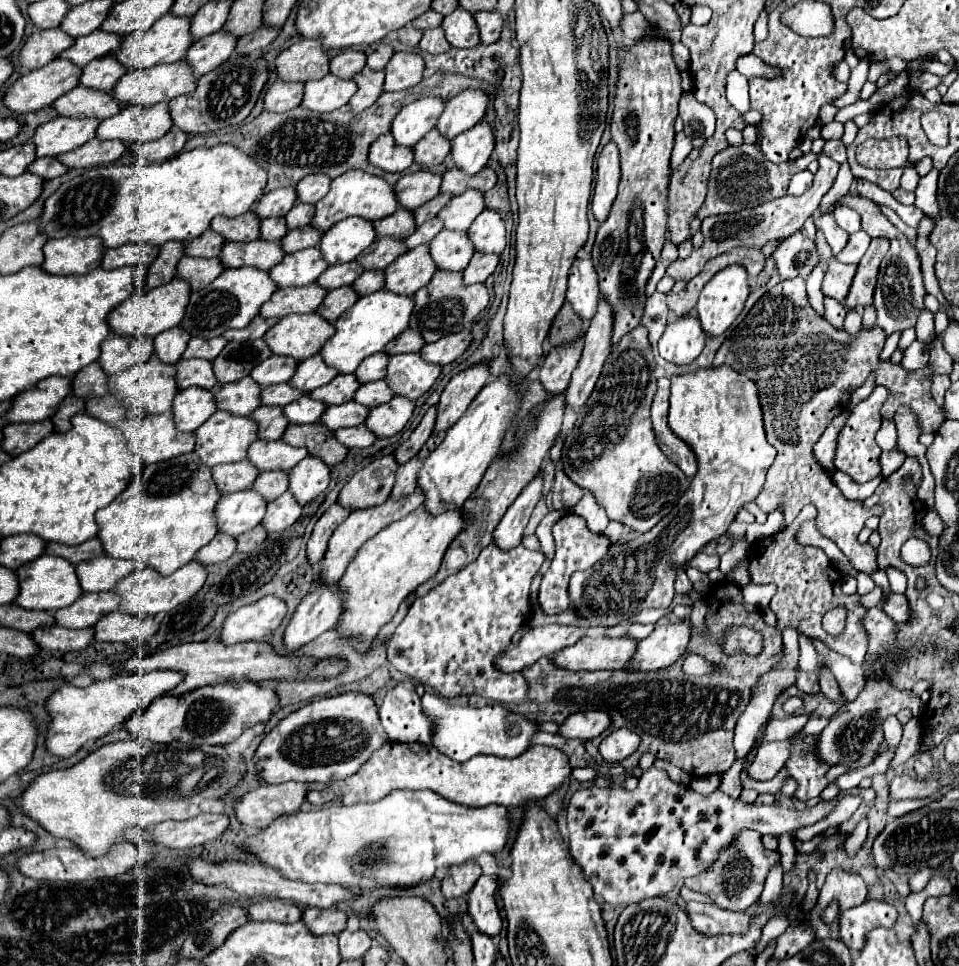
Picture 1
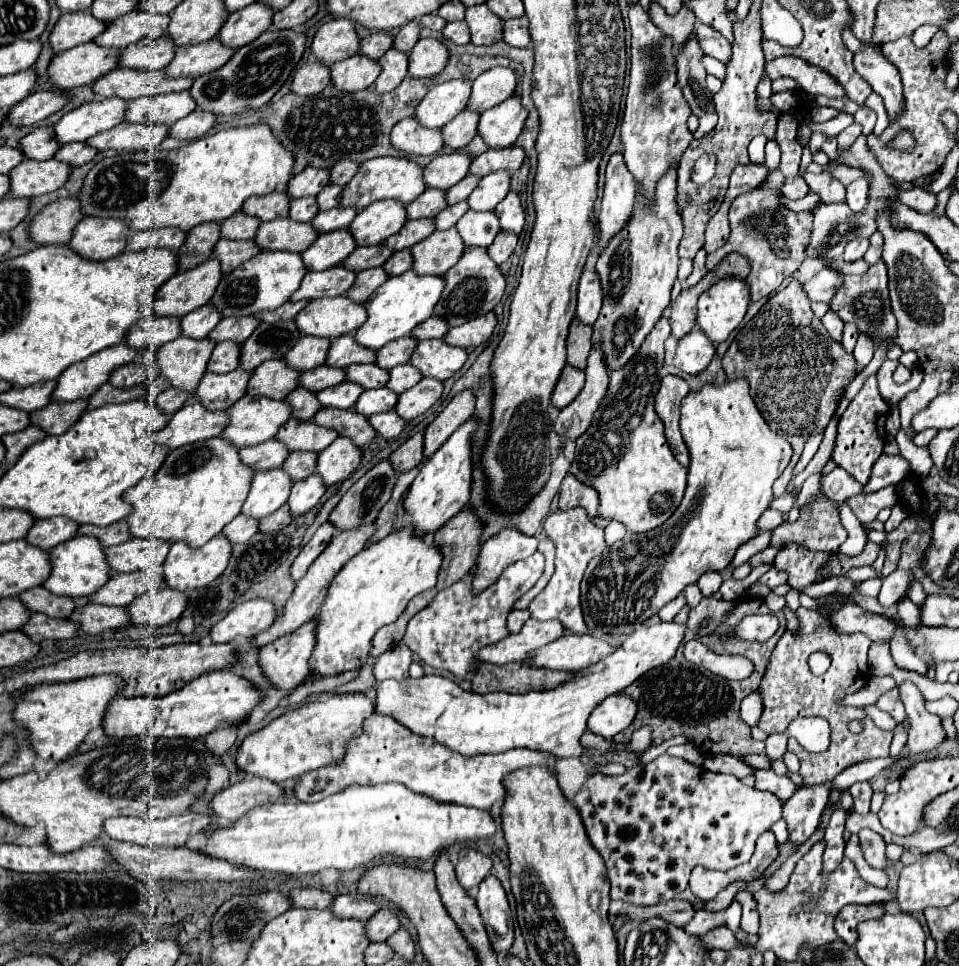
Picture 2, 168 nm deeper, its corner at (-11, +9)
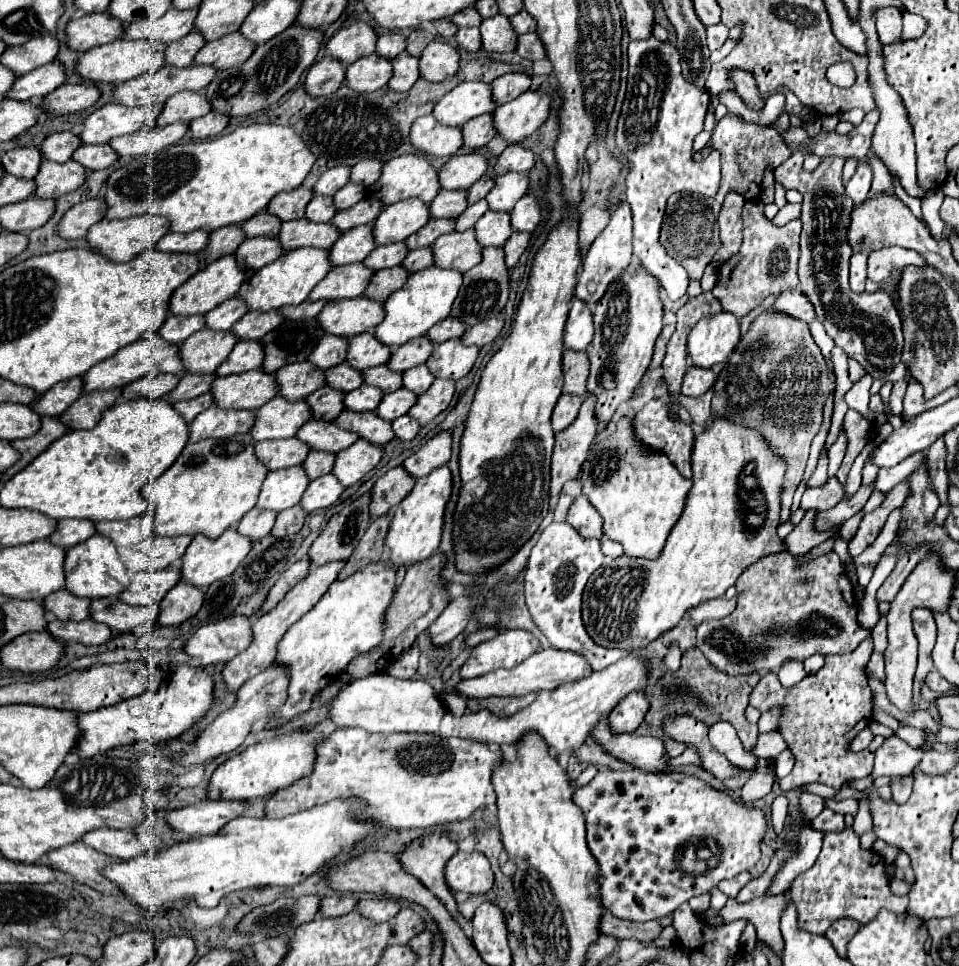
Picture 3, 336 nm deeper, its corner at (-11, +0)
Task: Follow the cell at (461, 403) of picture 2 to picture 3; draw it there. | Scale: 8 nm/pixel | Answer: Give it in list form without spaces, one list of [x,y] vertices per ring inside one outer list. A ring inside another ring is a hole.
[[[442,430],[434,438],[430,438],[418,452],[414,452],[408,460],[404,460],[404,468],[414,478],[426,476],[436,466],[442,466],[452,456],[452,430]]]

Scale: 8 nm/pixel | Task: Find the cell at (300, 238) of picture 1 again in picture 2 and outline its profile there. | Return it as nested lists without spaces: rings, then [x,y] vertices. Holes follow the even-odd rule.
[[[334,207],[328,211],[320,211],[314,219],[312,225],[318,233],[328,233],[328,231],[336,231],[336,229],[344,229],[348,227],[354,217],[356,217],[358,209],[348,209],[348,207]]]

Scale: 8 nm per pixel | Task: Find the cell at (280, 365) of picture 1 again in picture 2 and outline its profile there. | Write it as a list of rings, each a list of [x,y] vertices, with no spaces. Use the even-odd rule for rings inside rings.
[[[300,337],[298,343],[284,355],[284,361],[298,371],[308,371],[326,361],[330,341],[324,337]]]

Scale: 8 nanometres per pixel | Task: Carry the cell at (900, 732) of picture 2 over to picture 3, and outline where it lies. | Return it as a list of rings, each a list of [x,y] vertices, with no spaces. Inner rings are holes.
[[[900,726],[898,730],[896,730],[896,736],[898,738],[902,738],[902,740],[906,740],[908,744],[912,744],[912,746],[918,746],[918,734],[920,734],[920,730],[918,728],[912,728],[912,726]]]

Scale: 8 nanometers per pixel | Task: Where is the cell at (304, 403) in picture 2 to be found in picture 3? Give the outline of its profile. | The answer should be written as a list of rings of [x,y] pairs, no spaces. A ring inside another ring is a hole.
[[[322,386],[320,390],[308,394],[306,402],[308,402],[308,406],[312,410],[312,416],[316,420],[330,422],[332,418],[336,418],[344,410],[342,398],[344,398],[344,394],[340,394],[338,390],[332,390],[328,386]]]

